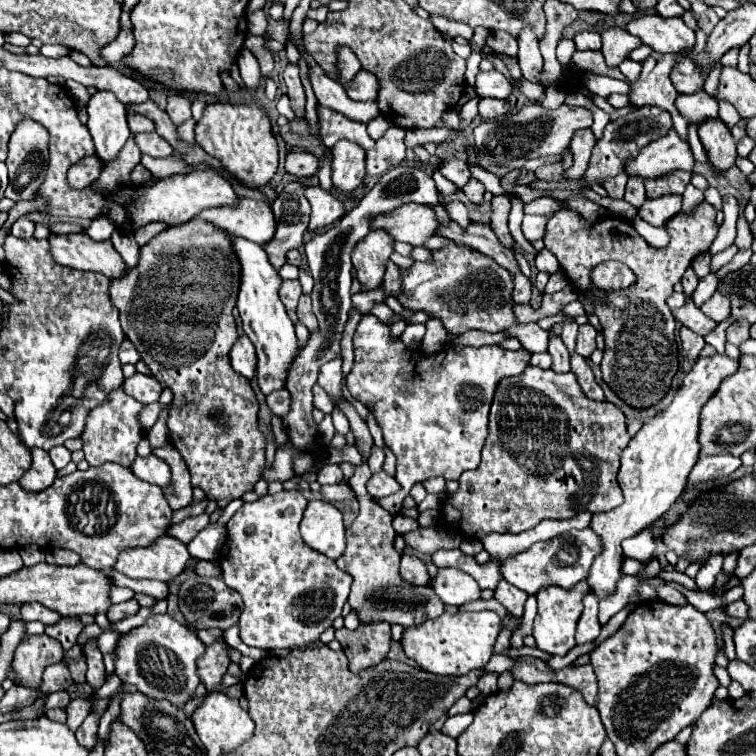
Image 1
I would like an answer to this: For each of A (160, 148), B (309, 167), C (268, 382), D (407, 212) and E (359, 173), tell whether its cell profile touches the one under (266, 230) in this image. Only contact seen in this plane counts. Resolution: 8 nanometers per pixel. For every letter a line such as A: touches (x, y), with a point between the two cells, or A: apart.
A: apart
B: apart
C: touches (247, 239)
D: apart
E: apart

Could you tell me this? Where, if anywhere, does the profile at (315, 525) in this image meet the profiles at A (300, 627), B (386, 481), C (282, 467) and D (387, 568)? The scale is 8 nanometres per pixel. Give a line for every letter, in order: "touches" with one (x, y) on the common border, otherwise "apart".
A: touches (306, 542)
B: apart
C: apart
D: touches (345, 545)

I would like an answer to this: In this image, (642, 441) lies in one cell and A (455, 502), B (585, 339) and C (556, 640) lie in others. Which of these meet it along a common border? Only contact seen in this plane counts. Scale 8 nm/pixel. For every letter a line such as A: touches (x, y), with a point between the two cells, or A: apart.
A: touches (617, 482)
B: apart
C: touches (581, 611)

